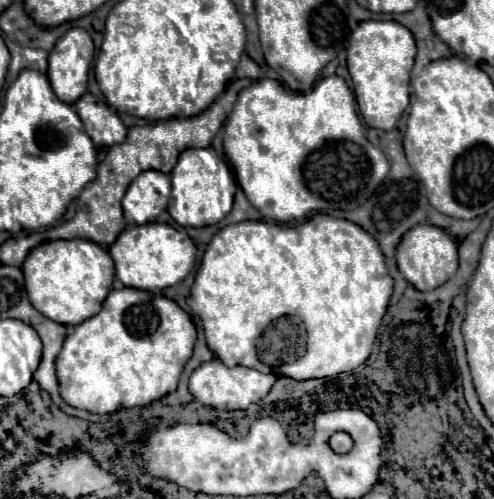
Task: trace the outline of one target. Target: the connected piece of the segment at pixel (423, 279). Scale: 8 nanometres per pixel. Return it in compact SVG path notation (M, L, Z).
M419 223L403 235L401 243L397 245L395 259L397 259L399 271L415 289L431 291L455 275L455 271L457 271L457 241L447 231L443 231L435 225Z

